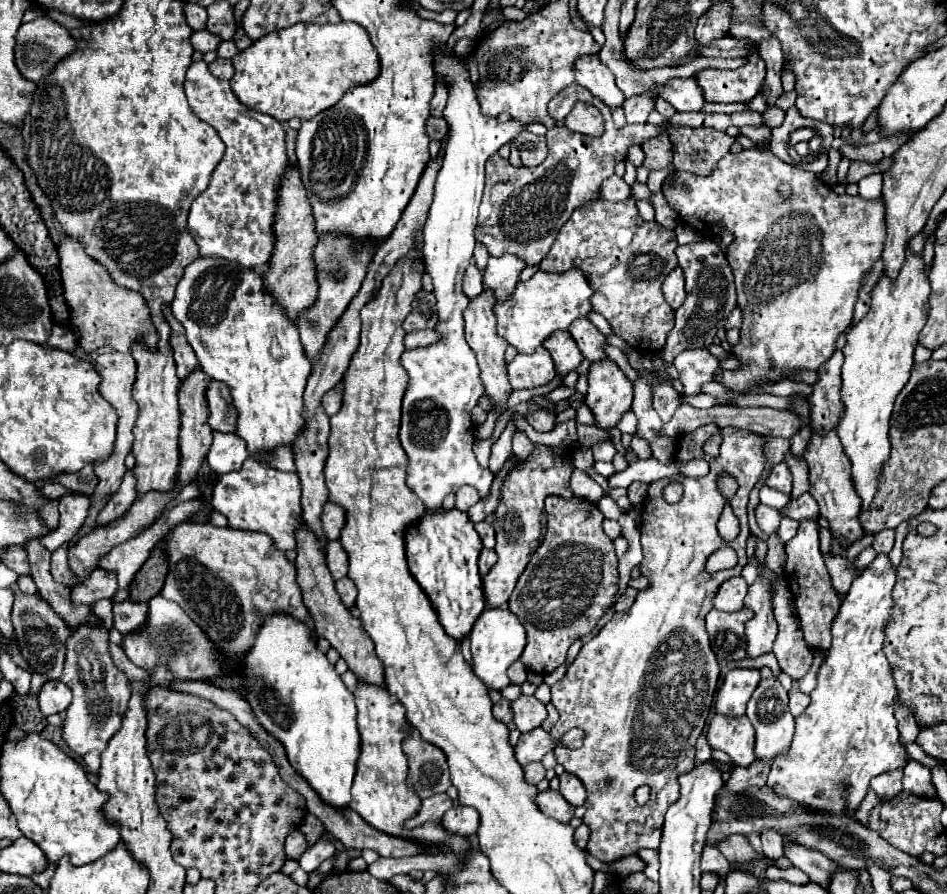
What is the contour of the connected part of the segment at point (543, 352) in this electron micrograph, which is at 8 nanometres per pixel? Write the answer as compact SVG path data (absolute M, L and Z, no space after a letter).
M540 346L532 354L518 354L508 364L508 380L512 388L538 388L556 376L550 352Z

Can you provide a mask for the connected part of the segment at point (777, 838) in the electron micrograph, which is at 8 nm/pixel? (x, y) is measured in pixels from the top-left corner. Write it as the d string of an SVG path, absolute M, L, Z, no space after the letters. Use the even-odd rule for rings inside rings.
M772 826L762 828L760 836L762 836L764 856L768 856L768 858L772 858L772 860L784 856L784 850L782 850L782 846L784 846L784 838L782 838L782 834L780 834L776 828L772 828Z

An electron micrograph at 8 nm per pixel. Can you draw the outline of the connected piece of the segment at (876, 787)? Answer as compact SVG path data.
M892 770L880 776L874 776L874 780L870 782L870 788L882 798L892 798L894 794L902 792L902 770Z

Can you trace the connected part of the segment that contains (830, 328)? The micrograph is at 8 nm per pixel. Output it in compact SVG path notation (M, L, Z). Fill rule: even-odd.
M770 150L730 152L714 166L710 176L696 176L692 172L678 170L662 192L668 206L696 232L704 228L728 230L734 236L728 246L728 262L734 272L742 326L740 342L732 348L732 354L740 360L740 368L720 370L714 374L714 380L736 394L750 394L756 386L786 380L796 370L818 372L818 368L834 354L840 332L844 332L852 322L864 274L882 254L886 238L882 198L862 200L860 196L838 196L816 174L778 160ZM780 182L788 182L794 190L788 200L778 196Z

